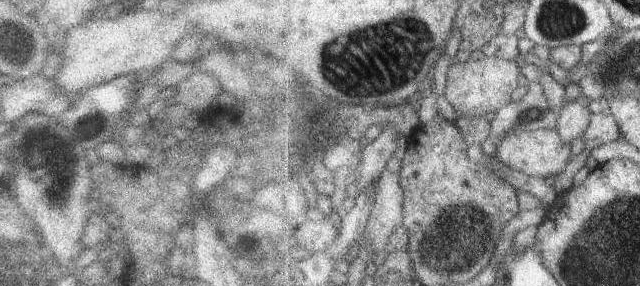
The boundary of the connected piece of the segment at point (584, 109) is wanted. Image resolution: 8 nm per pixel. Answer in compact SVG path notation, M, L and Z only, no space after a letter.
M582 93L582 97L563 107L557 130L567 143L571 144L579 137L583 139L589 129L592 122L592 112L589 109L591 100Z

